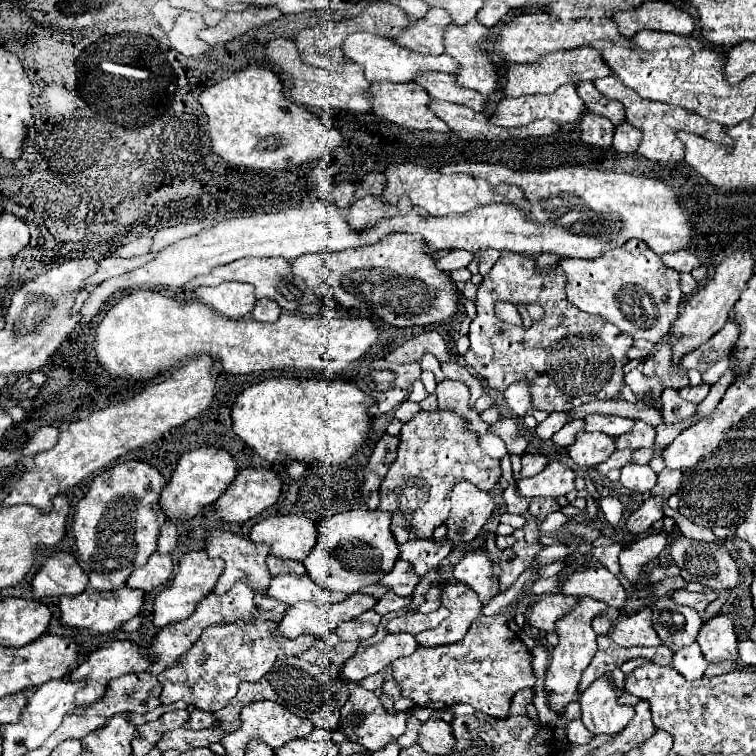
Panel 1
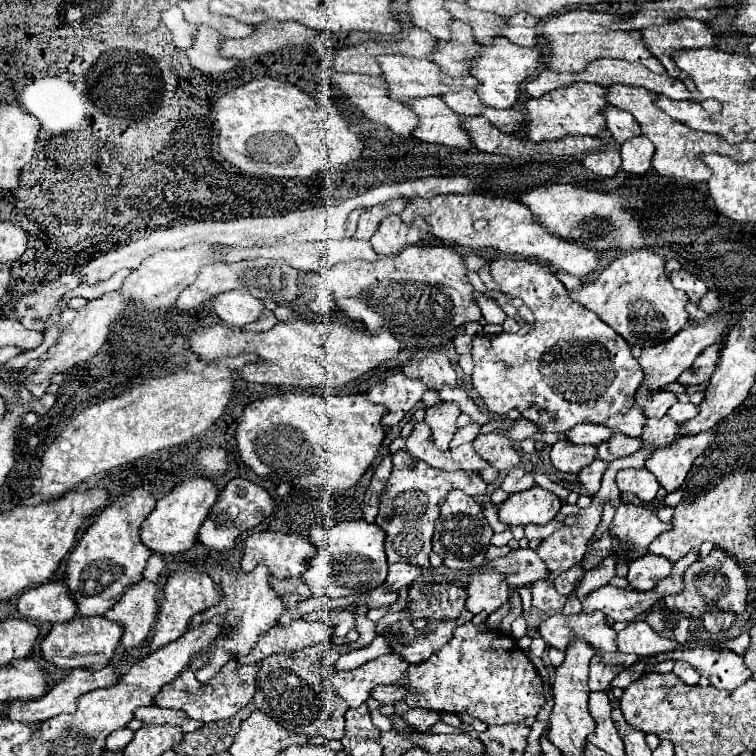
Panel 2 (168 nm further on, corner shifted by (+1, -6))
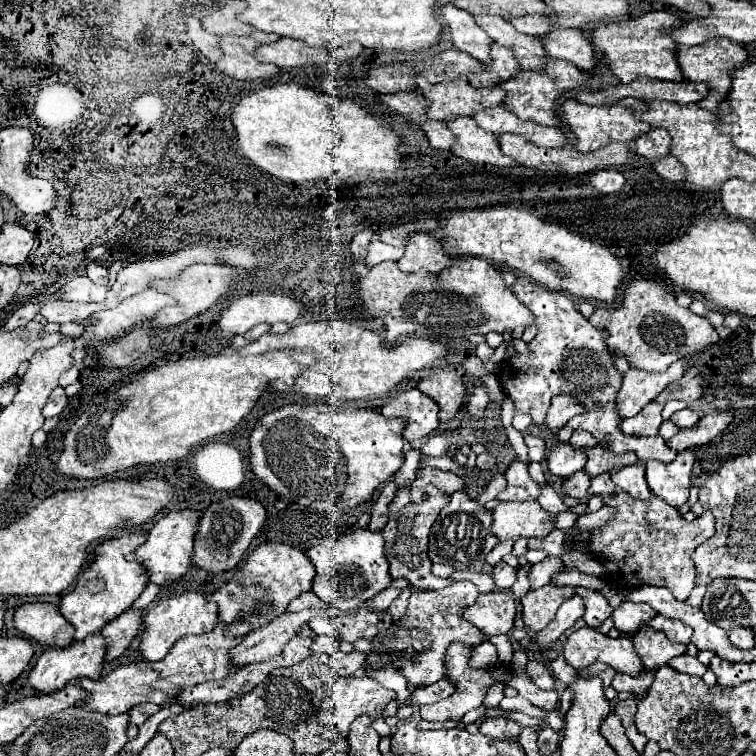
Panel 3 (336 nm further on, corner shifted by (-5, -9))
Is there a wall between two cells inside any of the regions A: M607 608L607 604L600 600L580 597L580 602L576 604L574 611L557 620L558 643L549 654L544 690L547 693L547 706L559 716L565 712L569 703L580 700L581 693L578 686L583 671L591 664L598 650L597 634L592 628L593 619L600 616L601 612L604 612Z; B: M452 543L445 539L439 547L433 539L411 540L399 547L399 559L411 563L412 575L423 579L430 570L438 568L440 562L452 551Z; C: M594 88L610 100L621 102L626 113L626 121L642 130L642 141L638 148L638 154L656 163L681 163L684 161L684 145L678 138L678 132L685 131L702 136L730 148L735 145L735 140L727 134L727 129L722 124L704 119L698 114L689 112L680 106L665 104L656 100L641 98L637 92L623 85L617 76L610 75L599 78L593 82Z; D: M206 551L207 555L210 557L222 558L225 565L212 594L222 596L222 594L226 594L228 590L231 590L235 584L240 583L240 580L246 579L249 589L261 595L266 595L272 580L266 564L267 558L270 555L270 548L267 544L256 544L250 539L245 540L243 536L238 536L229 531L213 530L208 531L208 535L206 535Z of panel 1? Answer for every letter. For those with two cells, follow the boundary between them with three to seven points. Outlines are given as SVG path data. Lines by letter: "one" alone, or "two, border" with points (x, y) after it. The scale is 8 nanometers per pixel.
A: one
B: one
C: one
D: one

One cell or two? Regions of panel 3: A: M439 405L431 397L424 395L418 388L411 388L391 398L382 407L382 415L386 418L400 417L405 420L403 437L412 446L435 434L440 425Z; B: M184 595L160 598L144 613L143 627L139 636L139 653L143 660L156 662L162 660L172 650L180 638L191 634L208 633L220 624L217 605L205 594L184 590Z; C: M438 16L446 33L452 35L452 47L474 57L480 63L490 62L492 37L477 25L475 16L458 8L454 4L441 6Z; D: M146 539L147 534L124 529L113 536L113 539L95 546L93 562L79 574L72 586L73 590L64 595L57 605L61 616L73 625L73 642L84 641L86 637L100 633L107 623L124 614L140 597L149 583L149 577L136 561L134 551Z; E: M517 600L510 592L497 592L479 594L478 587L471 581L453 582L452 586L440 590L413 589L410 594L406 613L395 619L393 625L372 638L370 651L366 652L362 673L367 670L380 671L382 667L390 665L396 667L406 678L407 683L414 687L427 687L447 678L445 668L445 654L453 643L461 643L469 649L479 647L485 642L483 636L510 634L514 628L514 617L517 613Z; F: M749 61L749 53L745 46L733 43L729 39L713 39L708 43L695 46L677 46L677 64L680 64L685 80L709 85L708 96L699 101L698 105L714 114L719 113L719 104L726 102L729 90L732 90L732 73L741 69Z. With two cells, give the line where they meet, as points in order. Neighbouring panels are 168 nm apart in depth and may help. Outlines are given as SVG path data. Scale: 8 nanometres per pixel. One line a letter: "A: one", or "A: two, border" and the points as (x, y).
A: one
B: one
C: one
D: one
E: two, border (478, 593), (473, 603), (463, 611), (462, 615), (483, 635)
F: one

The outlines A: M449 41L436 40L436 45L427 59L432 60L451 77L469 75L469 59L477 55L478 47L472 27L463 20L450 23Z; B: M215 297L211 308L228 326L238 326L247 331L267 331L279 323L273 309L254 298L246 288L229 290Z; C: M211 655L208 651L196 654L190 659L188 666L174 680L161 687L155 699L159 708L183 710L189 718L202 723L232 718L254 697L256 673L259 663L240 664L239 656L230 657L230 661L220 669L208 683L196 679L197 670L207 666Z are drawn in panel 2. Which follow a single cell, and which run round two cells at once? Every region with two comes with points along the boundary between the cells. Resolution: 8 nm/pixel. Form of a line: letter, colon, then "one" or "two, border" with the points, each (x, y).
A: one
B: two, border (267, 307), (253, 322), (246, 323), (242, 327)
C: one

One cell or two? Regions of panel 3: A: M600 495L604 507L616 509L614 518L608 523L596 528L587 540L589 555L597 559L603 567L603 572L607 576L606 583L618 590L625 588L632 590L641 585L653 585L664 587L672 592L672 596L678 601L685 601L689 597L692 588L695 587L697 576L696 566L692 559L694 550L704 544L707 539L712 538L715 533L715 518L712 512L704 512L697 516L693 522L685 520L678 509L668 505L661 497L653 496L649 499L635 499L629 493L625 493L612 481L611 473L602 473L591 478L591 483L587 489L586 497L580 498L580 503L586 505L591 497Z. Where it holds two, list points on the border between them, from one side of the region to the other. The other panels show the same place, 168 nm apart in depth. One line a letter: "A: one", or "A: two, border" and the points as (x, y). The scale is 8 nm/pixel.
A: one

